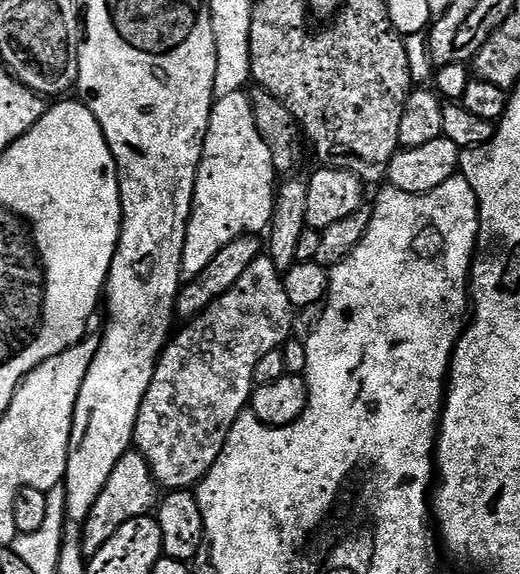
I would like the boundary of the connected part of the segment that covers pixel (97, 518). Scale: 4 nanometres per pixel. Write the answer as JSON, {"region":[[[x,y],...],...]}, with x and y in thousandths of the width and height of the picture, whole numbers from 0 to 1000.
{"region":[[[248,782],[235,803],[219,810],[219,824],[212,824],[212,838],[204,838],[204,852],[188,859],[188,873],[181,873],[181,887],[173,887],[173,901],[162,909],[162,963],[175,970],[250,908],[267,897],[292,897],[304,883],[304,843],[292,829],[292,815],[269,794],[267,786]]]}

